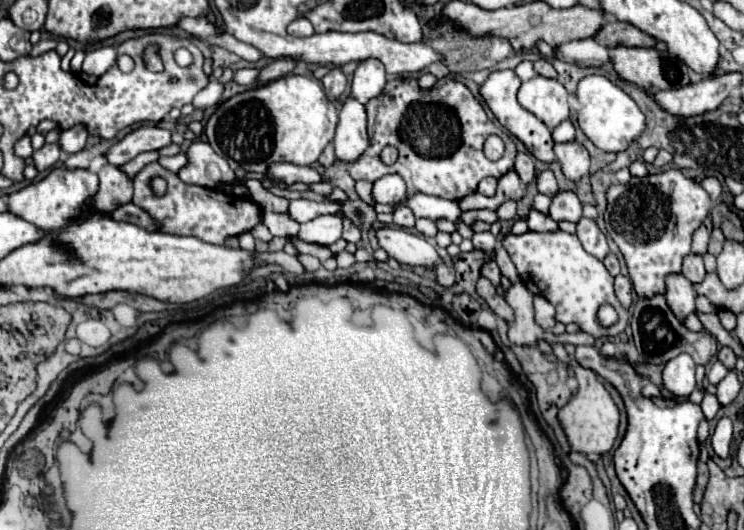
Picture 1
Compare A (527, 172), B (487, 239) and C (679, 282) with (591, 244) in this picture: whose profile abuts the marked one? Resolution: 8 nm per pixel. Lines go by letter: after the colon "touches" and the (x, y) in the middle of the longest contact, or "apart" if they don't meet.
A: apart
B: apart
C: apart

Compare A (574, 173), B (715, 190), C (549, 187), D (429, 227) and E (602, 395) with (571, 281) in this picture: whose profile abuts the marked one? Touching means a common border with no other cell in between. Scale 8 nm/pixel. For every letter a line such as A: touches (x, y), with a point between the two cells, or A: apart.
A: apart
B: apart
C: apart
D: apart
E: apart

